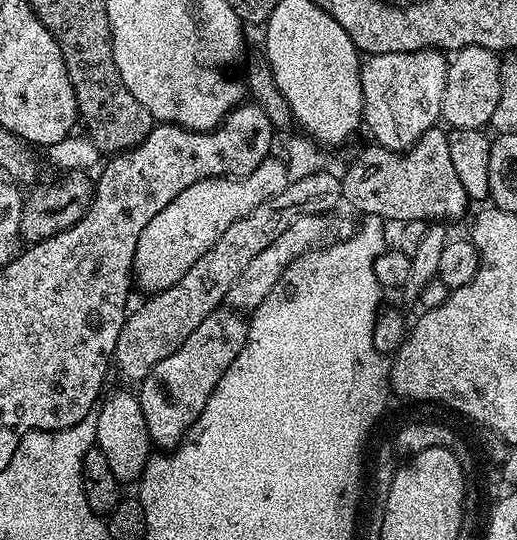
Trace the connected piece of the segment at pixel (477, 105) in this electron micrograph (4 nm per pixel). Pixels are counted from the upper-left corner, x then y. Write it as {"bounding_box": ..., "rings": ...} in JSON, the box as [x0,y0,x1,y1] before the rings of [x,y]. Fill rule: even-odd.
{"bounding_box":[441,47,501,128],"rings":[[[462,47],[450,56],[445,77],[445,97],[441,101],[441,119],[448,128],[486,128],[500,97],[501,59],[496,52],[484,47]]]}

